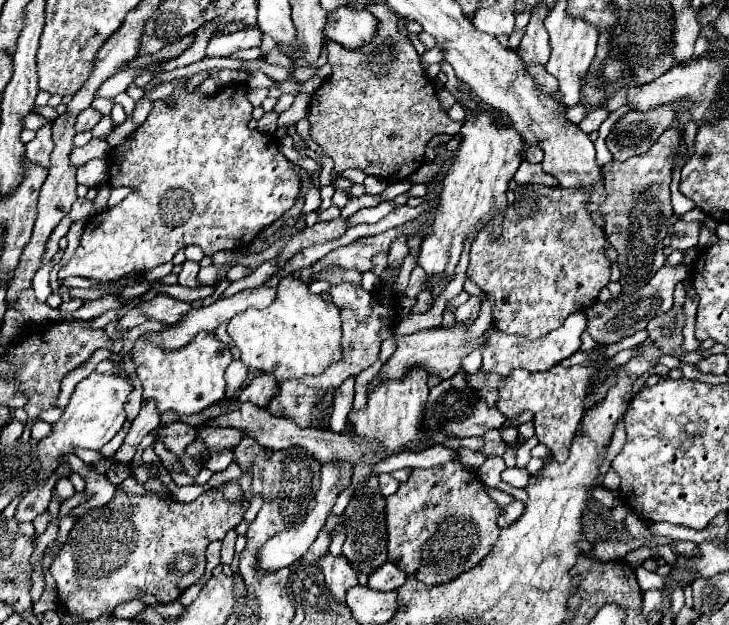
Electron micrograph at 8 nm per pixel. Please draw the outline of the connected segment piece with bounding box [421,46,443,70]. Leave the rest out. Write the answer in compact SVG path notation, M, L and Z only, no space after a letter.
M437 46L431 48L431 50L425 50L425 54L421 54L421 66L423 66L423 70L425 70L427 66L435 64L435 62L441 62L441 60L443 60L443 54L439 52Z

